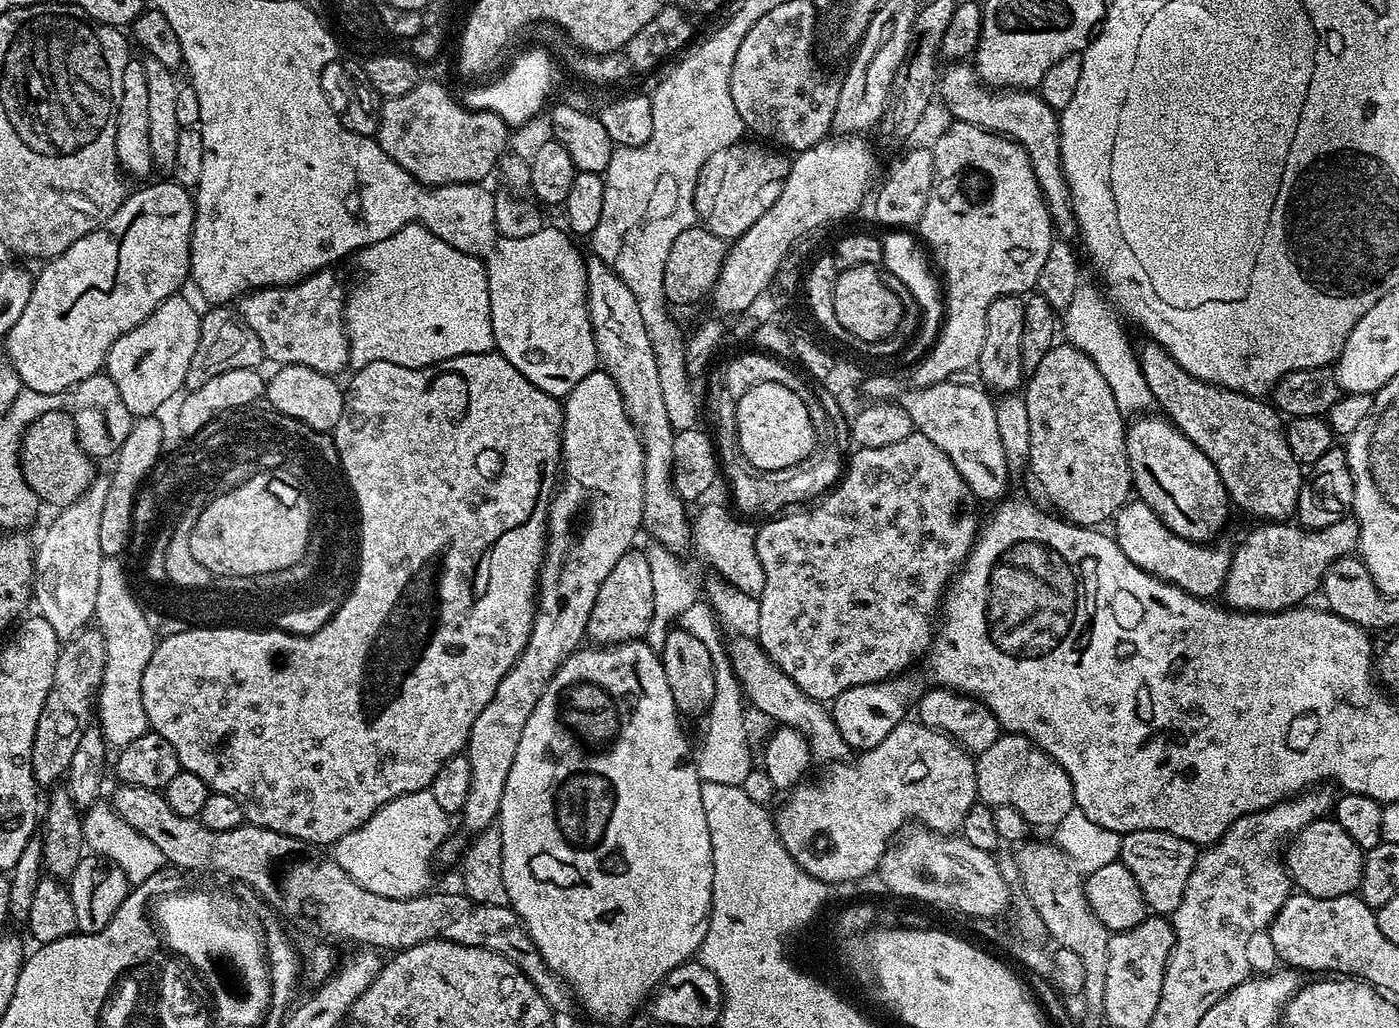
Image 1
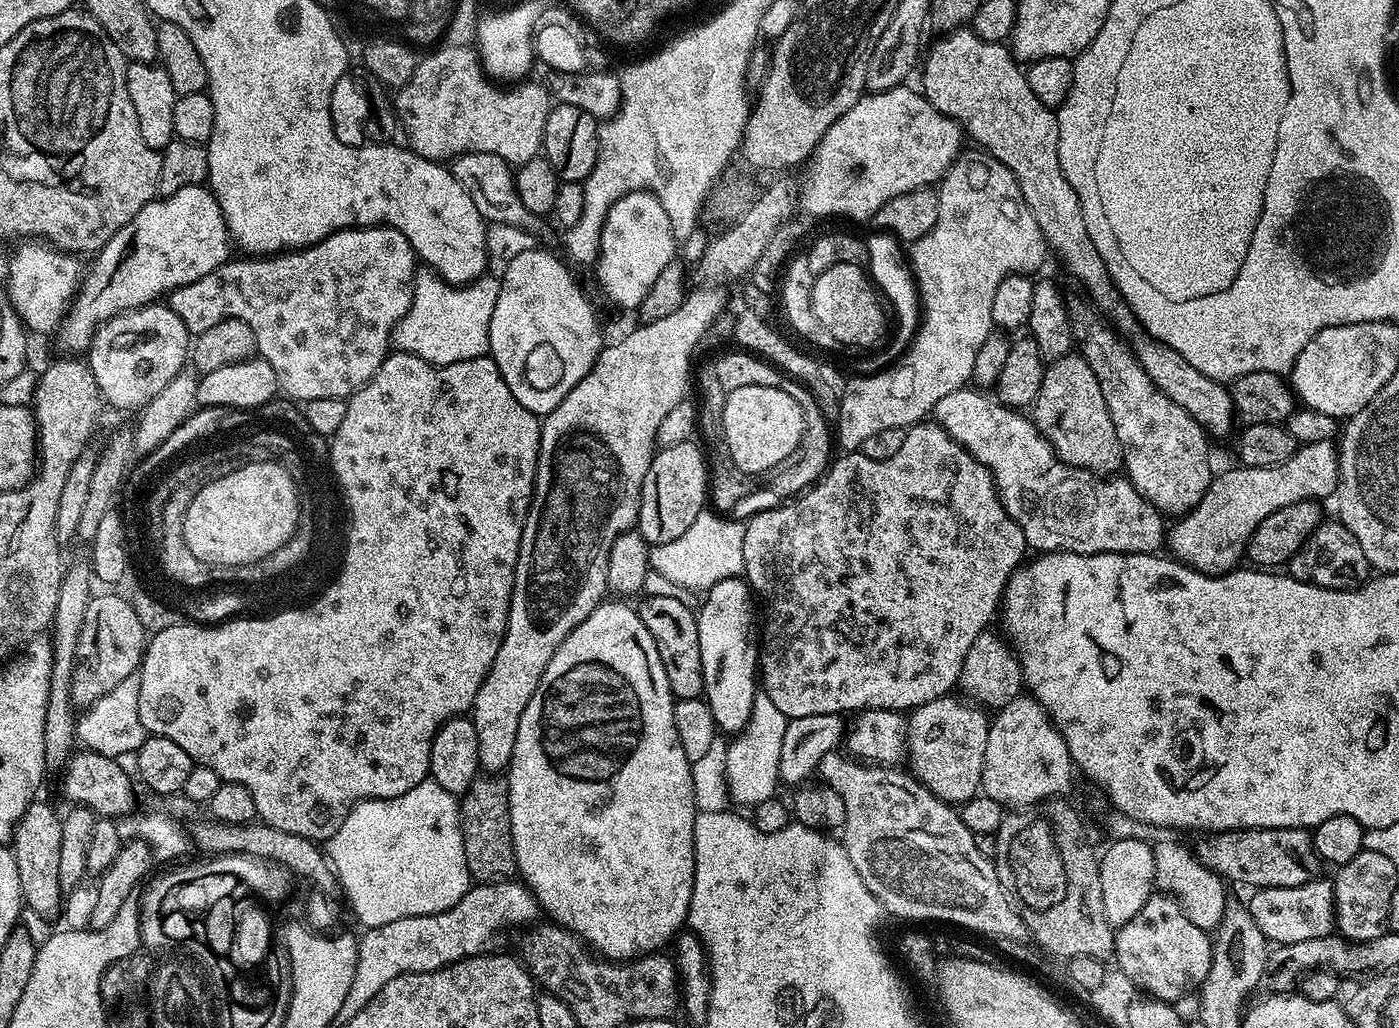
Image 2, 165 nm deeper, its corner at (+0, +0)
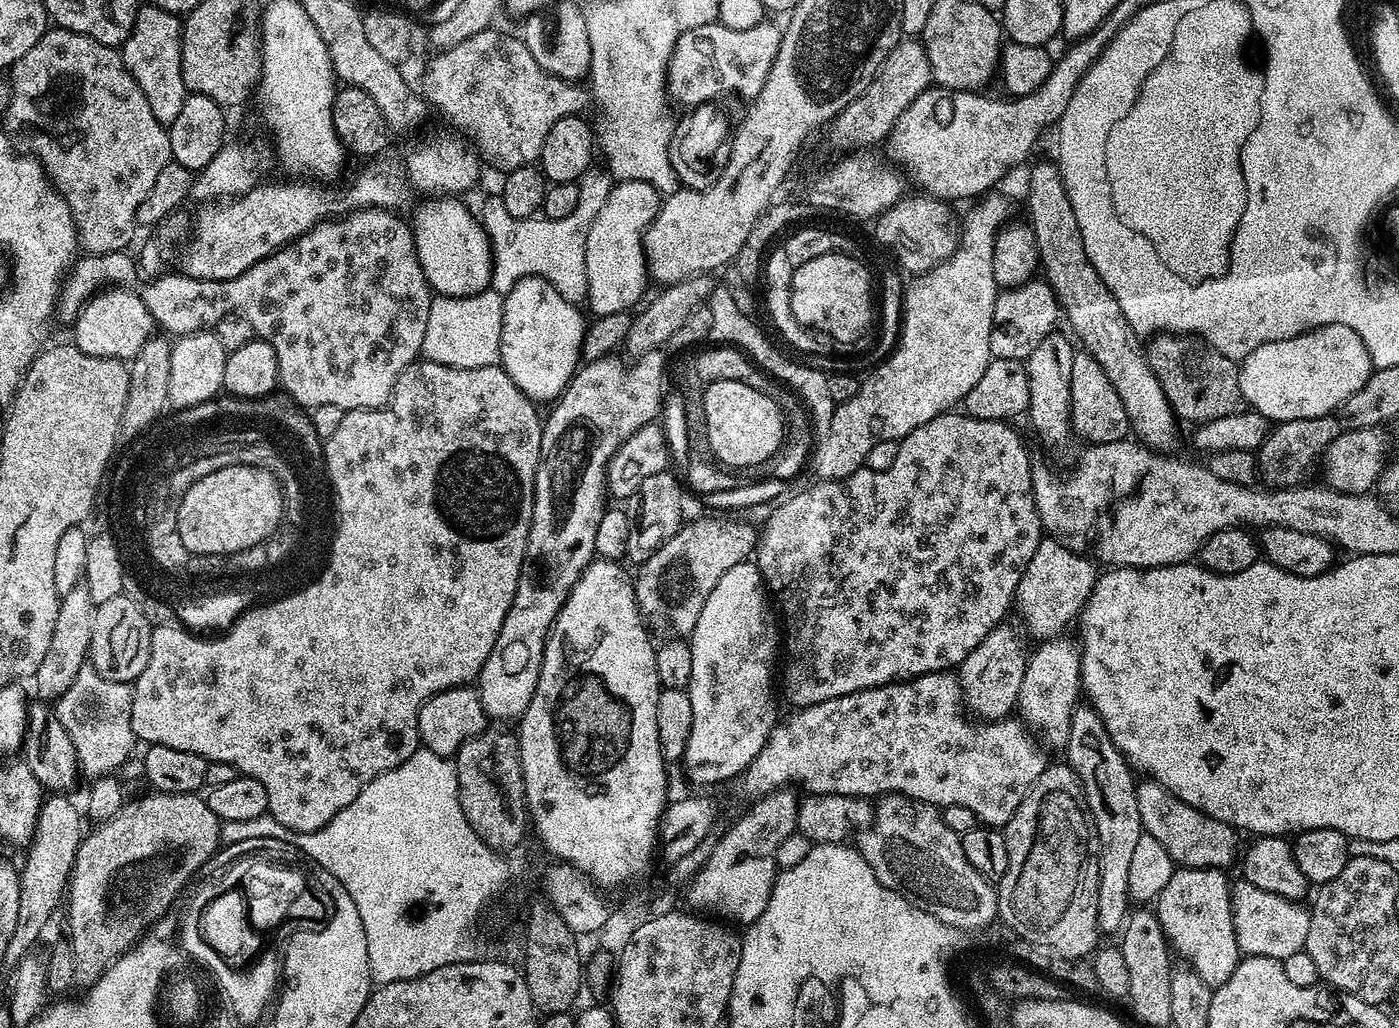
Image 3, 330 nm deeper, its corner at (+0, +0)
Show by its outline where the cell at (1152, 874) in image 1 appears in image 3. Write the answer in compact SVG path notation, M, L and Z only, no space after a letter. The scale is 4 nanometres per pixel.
M1237 880L1232 884L1232 917L1241 953L1244 956L1284 961L1290 958L1290 954L1304 951L1306 934L1310 930L1311 911L1303 903L1278 898L1278 894L1270 894L1270 890L1258 890L1258 886L1249 880Z

